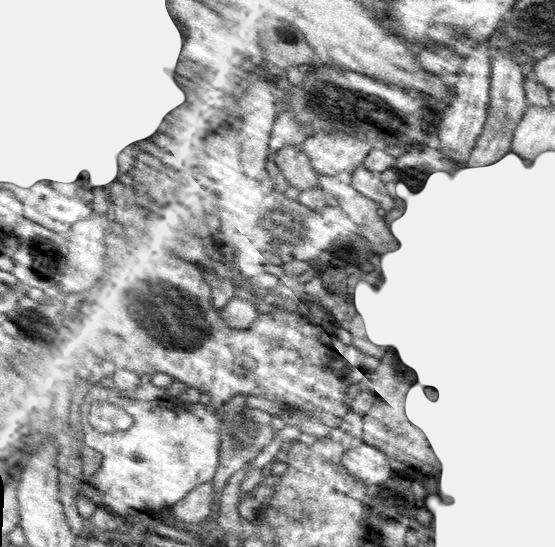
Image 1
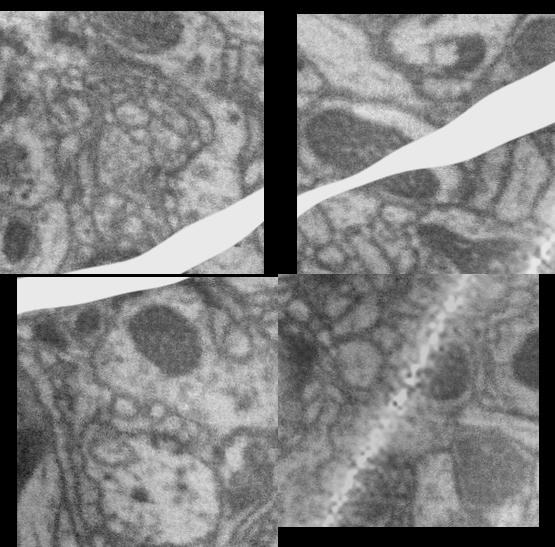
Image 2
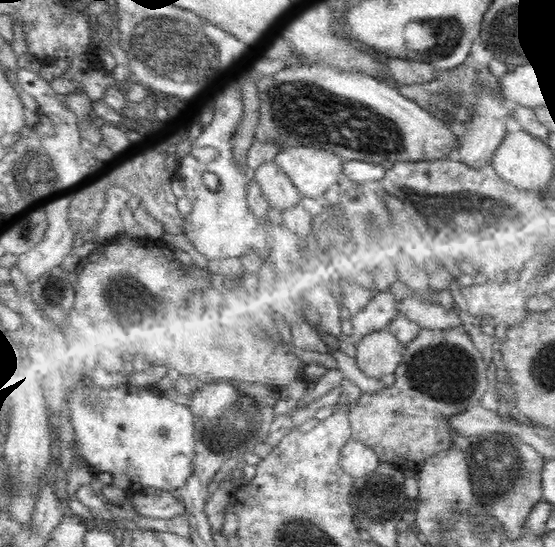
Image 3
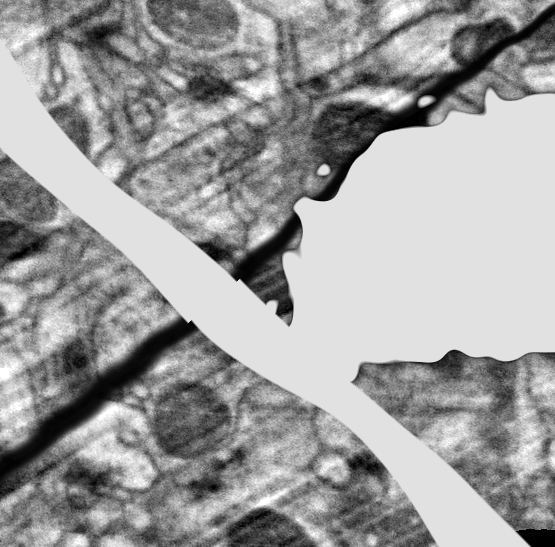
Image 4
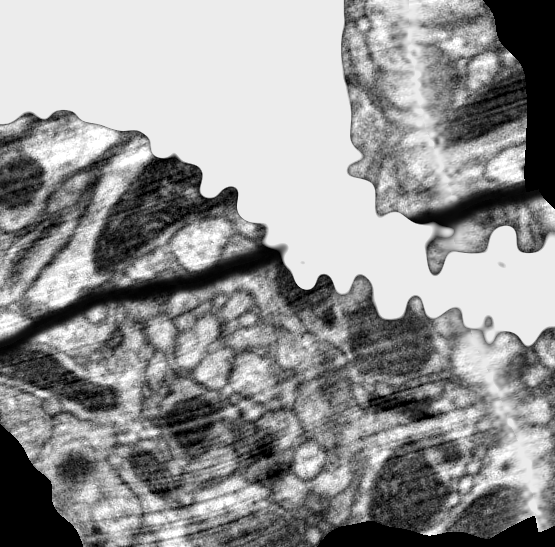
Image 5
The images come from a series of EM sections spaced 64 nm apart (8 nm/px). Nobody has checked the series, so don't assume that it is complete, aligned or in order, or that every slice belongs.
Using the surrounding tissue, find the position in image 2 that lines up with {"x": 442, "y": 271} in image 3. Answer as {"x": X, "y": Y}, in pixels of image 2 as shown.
{"x": 421, "y": 286}

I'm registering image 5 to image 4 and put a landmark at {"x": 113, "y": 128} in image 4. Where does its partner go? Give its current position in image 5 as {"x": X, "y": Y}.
{"x": 368, "y": 55}

